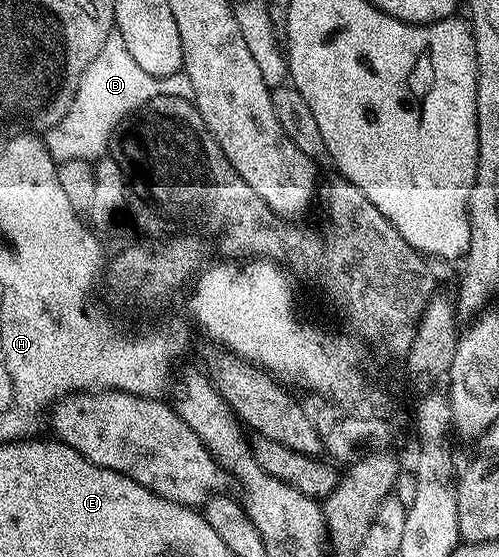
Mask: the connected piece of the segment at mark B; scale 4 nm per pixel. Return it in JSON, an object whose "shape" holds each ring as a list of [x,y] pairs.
{"shape":[[[113,29],[110,37],[106,37],[106,45],[102,45],[102,53],[98,53],[98,57],[94,57],[94,61],[90,61],[86,73],[82,73],[82,81],[78,81],[78,93],[74,93],[74,101],[70,105],[66,117],[62,117],[62,121],[58,121],[58,125],[47,132],[48,152],[52,154],[57,164],[74,161],[75,159],[96,161],[101,156],[107,156],[110,151],[112,135],[116,132],[116,127],[121,121],[135,116],[137,114],[135,111],[139,107],[140,110],[147,108],[148,102],[156,99],[159,95],[191,100],[192,86],[190,85],[190,77],[183,73],[162,77],[161,79],[150,77],[150,73],[145,73],[136,64],[134,57],[130,57],[130,49],[126,49],[126,41],[122,41],[120,32]]]}

